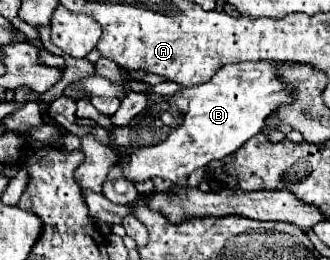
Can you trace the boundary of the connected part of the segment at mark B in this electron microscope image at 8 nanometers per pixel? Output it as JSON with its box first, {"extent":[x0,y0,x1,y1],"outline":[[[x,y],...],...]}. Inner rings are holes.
{"extent":[49,63,293,183],"outline":[[[235,63],[219,69],[207,83],[185,87],[175,95],[161,97],[151,93],[151,105],[135,115],[129,125],[111,125],[93,129],[76,123],[76,101],[71,97],[59,97],[49,105],[49,117],[63,125],[67,131],[75,131],[79,137],[93,135],[97,141],[109,145],[119,161],[115,167],[123,169],[123,177],[131,183],[147,179],[165,179],[177,183],[181,177],[189,177],[195,169],[207,167],[211,161],[235,153],[247,139],[257,135],[269,113],[279,105],[291,103],[293,97],[283,89],[277,79],[275,63]],[[123,145],[123,153],[121,147]]]}

